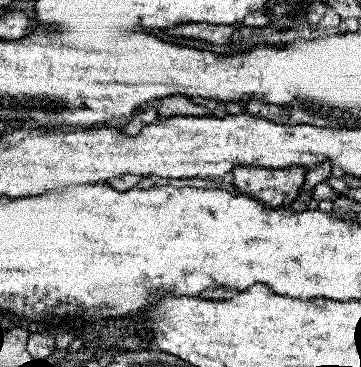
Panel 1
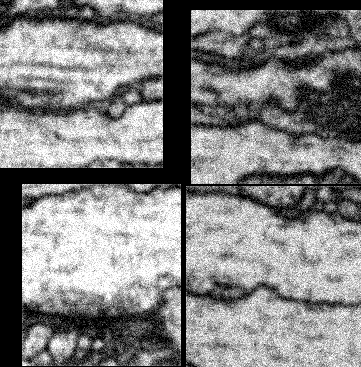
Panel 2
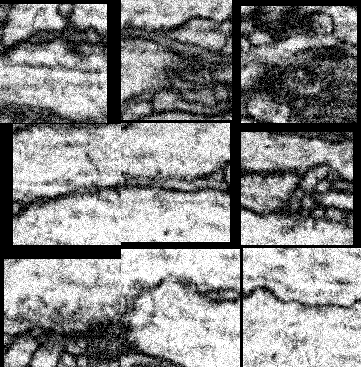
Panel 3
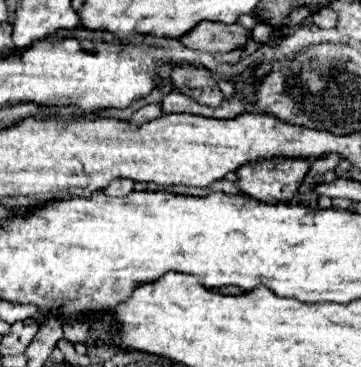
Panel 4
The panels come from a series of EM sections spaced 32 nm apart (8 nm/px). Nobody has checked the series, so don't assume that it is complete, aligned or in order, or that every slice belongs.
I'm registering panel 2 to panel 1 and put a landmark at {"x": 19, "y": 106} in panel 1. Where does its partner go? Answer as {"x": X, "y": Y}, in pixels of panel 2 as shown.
{"x": 1, "y": 90}

